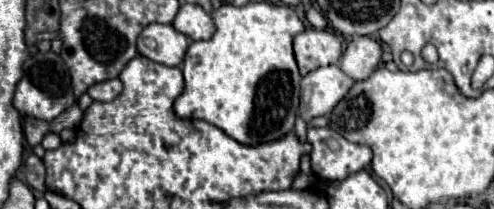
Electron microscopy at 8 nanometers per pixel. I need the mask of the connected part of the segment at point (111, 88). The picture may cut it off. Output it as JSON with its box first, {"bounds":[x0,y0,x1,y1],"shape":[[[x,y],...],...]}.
{"bounds":[88,78,122,102],"shape":[[[118,78],[108,80],[108,82],[98,82],[96,86],[90,86],[90,88],[88,88],[90,98],[92,98],[92,100],[98,100],[98,102],[110,102],[110,100],[114,100],[120,92],[122,92],[122,82],[120,82]]]}

